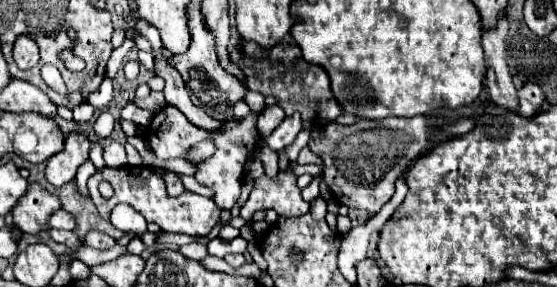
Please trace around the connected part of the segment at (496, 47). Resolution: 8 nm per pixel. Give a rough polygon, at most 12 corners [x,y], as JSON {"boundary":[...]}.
{"boundary":[[507,18],[483,34],[491,100],[517,110],[507,68]]}

